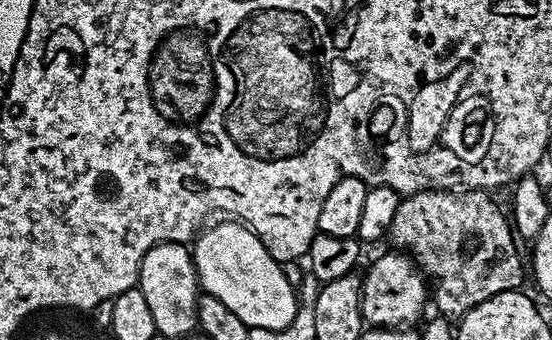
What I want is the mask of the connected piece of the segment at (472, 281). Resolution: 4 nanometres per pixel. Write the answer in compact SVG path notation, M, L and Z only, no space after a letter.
M425 188L403 195L398 201L396 218L392 218L388 236L389 239L394 239L393 247L409 253L414 263L425 273L432 285L432 304L447 318L460 318L468 310L496 294L523 287L524 256L518 253L519 241L507 213L505 216L490 196L493 195L486 190Z

